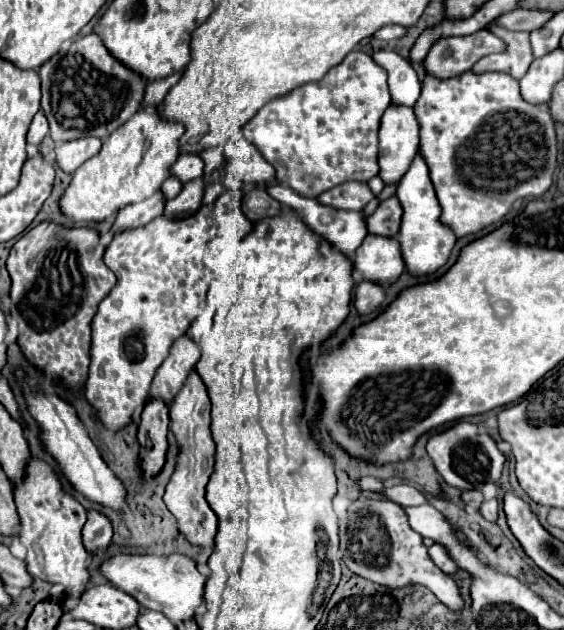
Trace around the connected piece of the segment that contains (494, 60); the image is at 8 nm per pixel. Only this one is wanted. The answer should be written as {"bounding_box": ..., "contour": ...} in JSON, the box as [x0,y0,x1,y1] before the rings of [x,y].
{"bounding_box":[473,22,533,78],"contour":[[[491,22],[491,32],[507,42],[507,50],[503,54],[491,54],[481,58],[473,70],[475,72],[507,72],[513,78],[523,78],[529,64],[533,62],[533,52],[529,44],[529,32],[511,32],[501,28],[497,22]]]}

